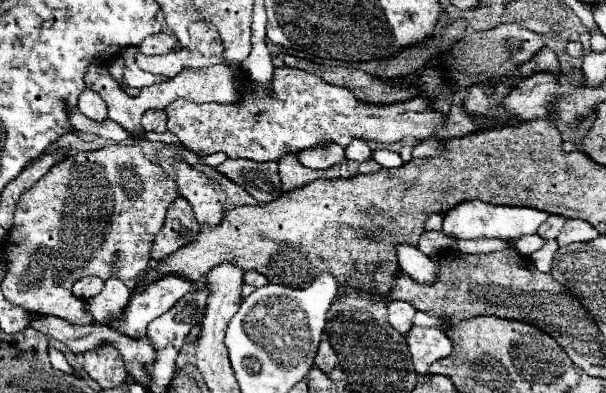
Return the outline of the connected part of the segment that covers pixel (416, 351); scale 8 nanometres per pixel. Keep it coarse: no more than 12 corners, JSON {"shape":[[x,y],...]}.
{"shape":[[411,327],[411,359],[419,375],[451,353],[435,327]]}

